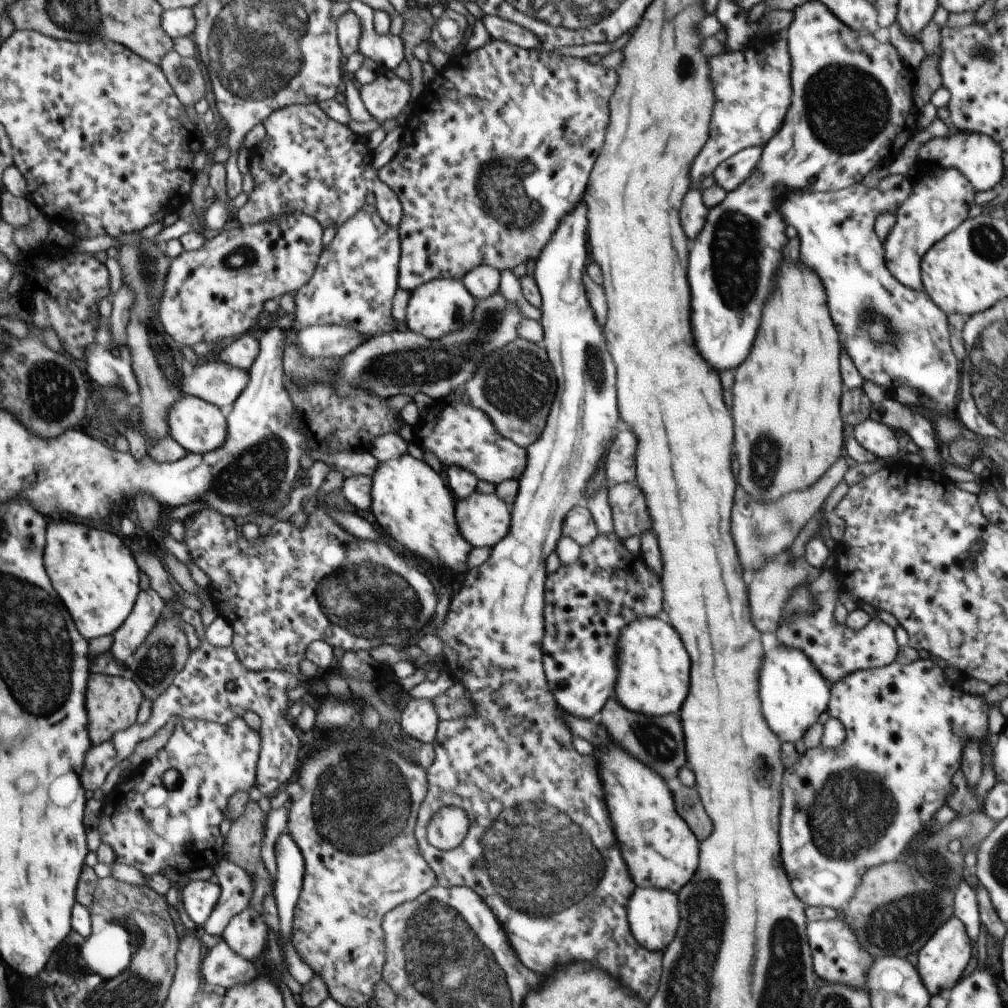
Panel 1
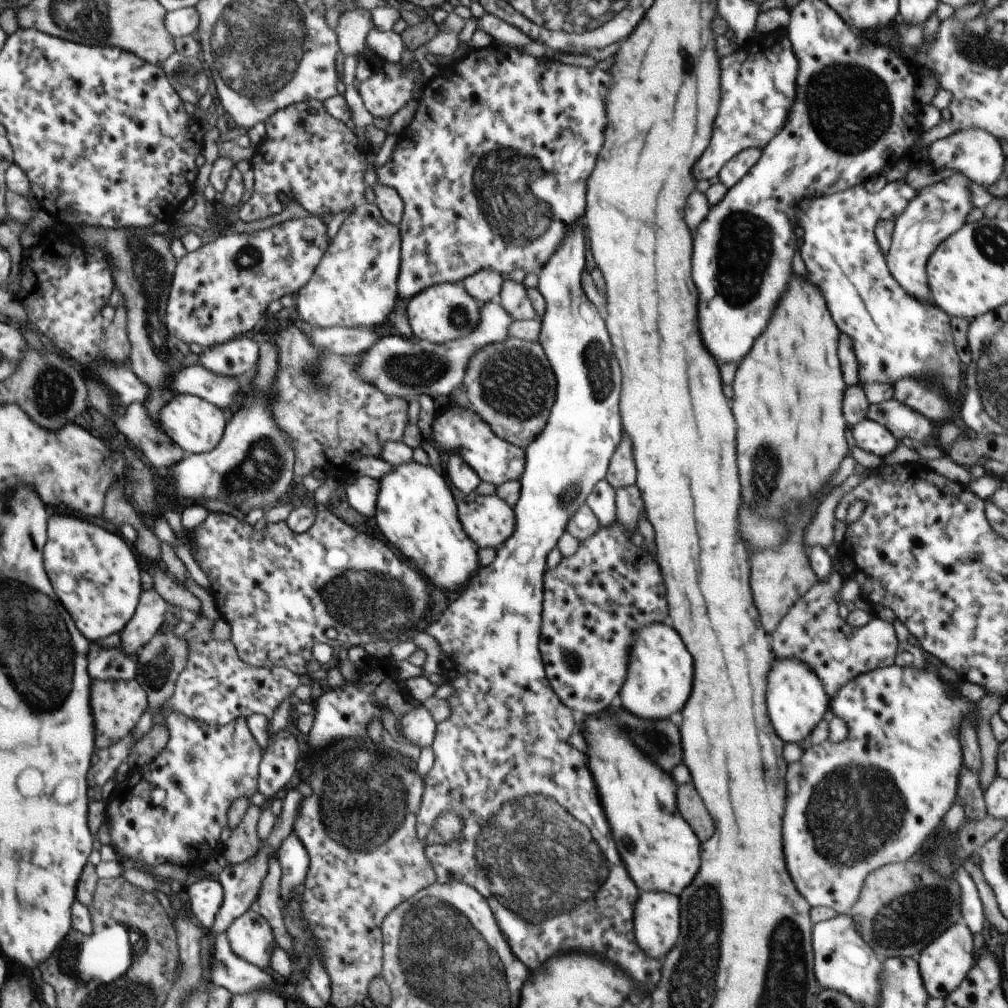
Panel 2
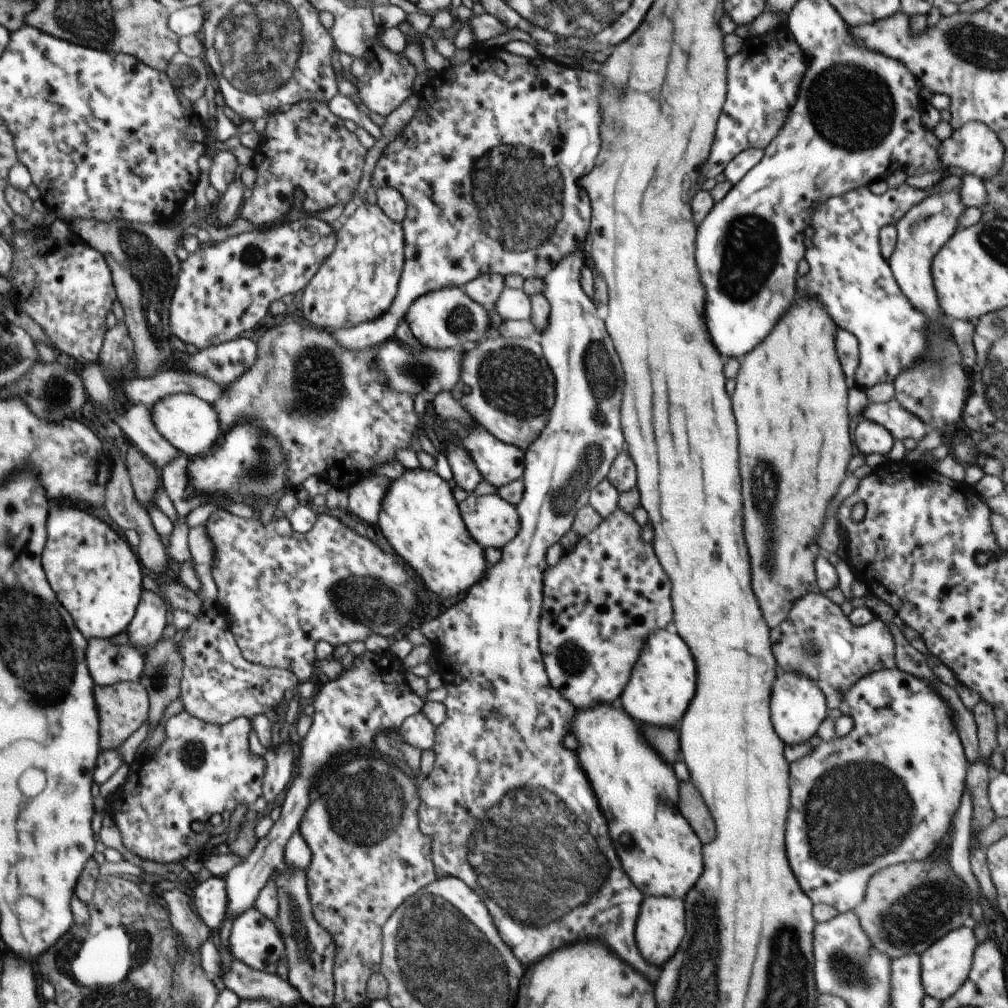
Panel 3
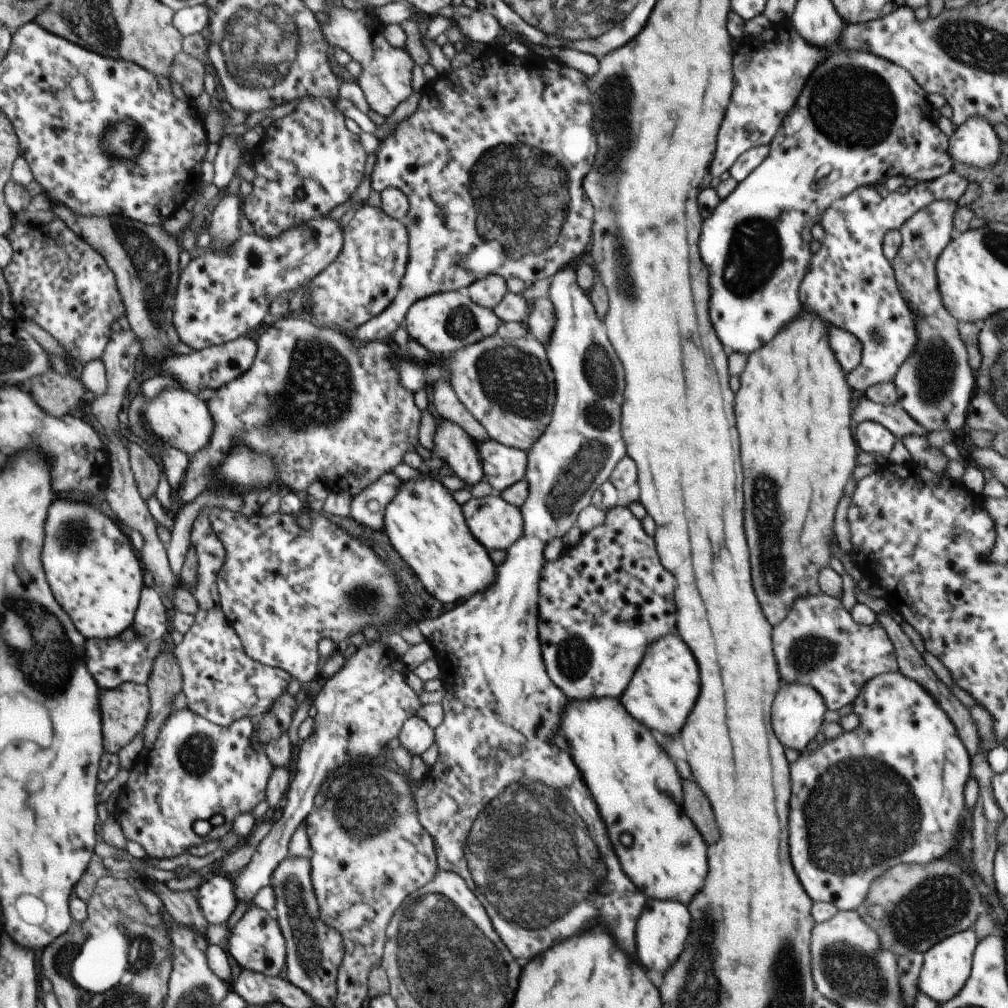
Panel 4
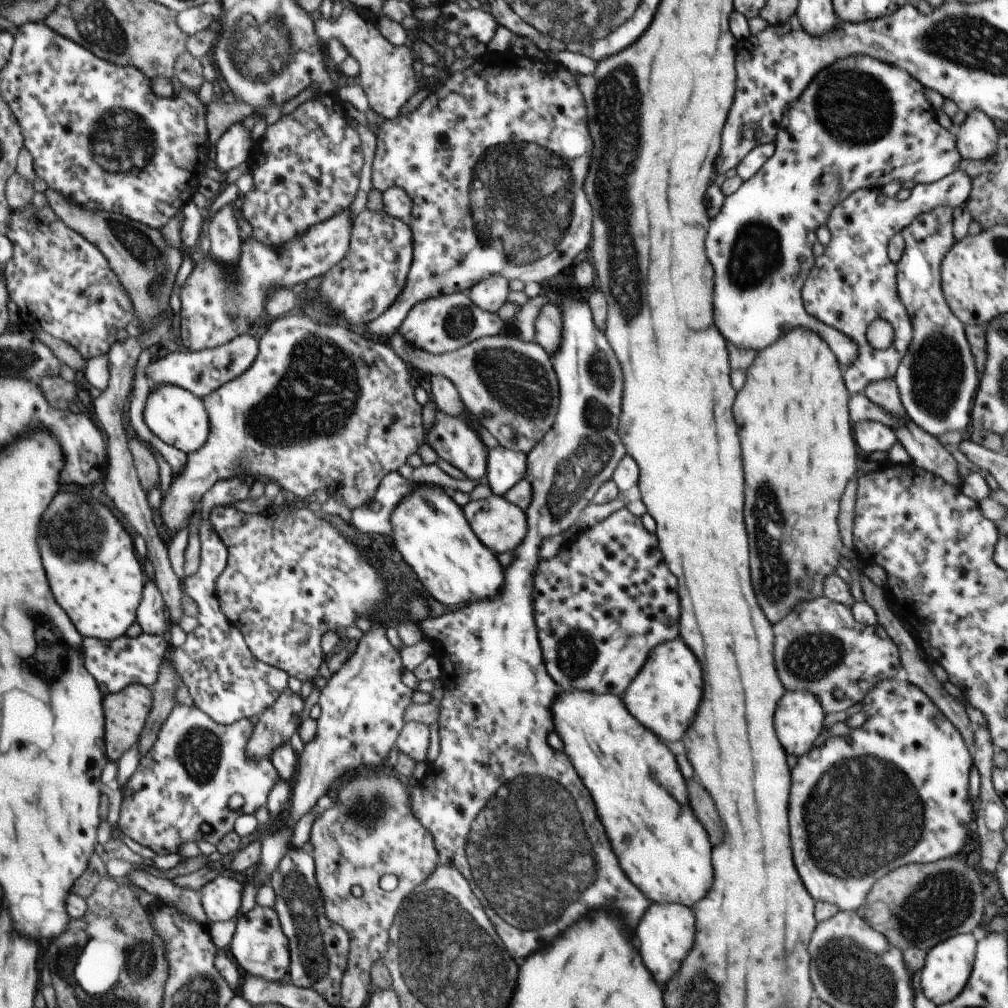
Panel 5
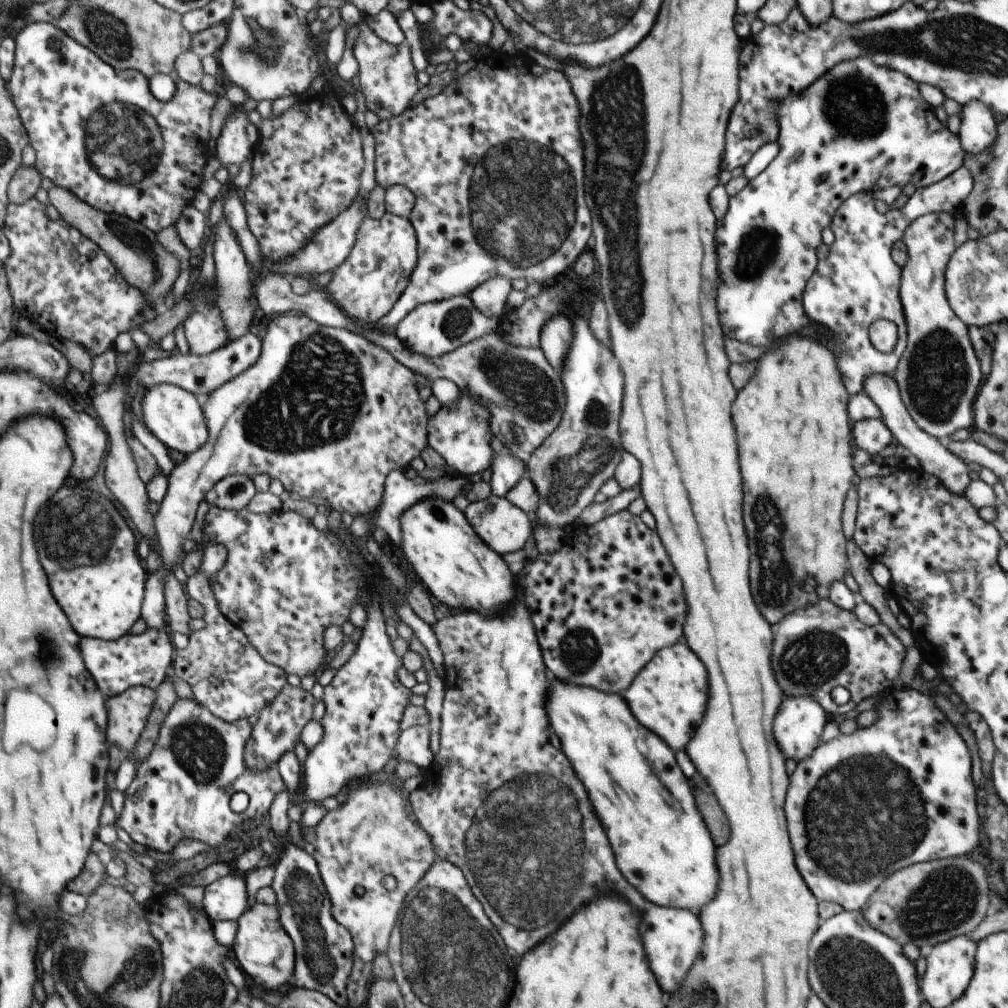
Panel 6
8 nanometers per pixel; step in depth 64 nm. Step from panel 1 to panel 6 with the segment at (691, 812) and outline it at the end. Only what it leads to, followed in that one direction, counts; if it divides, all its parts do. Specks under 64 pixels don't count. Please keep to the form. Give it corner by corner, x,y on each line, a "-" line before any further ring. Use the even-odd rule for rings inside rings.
698,786
696,788
696,804
698,804
698,810
700,810
700,814
702,814
708,830
710,830
710,834
712,834
714,844
716,846
726,844
730,830
728,830
726,816
722,812
722,808
718,806
716,798
712,794
708,794
702,786

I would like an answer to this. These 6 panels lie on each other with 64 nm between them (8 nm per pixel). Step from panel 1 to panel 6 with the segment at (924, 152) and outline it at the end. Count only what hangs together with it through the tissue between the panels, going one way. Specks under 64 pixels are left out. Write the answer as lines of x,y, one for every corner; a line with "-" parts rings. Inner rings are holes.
970,100
970,103
964,104
960,110
961,125
958,130
959,143
967,157
979,157
985,155
986,148
993,146
997,136
997,122
990,108
978,100

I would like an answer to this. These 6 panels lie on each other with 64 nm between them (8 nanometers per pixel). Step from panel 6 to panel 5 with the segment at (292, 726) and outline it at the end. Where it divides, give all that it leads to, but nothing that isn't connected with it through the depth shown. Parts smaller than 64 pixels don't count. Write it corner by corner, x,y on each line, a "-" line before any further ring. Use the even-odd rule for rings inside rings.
286,688
255,723
256,729
248,742
248,756
254,760
270,759
276,748
290,743
292,735
298,732
302,724
300,715
304,701
300,692

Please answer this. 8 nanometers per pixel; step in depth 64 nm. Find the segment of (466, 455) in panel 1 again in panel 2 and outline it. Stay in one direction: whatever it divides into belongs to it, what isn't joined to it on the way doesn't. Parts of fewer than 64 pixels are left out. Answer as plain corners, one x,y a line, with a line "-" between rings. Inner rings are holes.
453,404
450,410
437,411
429,442
434,444
435,449
444,450
446,454
462,456
462,460
470,464
470,468
476,471
481,481
489,482
495,487
522,478
526,464
525,449
498,438
490,426
476,412
470,412
470,409

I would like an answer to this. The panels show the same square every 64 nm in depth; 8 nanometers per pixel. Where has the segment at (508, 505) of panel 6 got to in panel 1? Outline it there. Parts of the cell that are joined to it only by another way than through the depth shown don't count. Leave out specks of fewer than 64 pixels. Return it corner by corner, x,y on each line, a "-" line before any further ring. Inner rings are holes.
474,491
464,498
458,498
455,501
455,516
460,534
472,547
494,548
510,532
512,522
511,509
495,492
480,494

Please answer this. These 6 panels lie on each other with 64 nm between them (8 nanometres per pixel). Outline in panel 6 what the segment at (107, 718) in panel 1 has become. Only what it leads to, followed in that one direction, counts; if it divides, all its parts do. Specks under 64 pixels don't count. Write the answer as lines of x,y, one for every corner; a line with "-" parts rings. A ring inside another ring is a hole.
143,686
130,687
121,695
107,698
110,770
113,773
118,772
120,764
129,758
133,748
140,742
141,735
144,734
145,727
148,726
149,716
152,714
156,700
156,690

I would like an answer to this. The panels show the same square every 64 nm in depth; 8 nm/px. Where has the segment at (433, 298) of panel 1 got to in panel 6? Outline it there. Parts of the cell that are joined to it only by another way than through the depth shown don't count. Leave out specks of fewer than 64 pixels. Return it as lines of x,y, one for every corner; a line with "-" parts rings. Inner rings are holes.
469,295
454,296
438,302
420,304
397,324
395,335
410,352
426,358
438,358
484,334
496,333
499,320
499,318
486,318
482,312
478,312

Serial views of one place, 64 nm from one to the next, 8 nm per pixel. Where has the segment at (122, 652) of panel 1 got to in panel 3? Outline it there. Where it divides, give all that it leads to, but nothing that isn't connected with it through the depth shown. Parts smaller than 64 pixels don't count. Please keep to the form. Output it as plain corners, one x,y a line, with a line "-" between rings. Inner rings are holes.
145,590
141,595
141,606
138,607
138,614
133,616
133,623
130,624
128,640
134,648
147,648
156,646
162,638
166,625
170,623
166,614
171,607
161,594

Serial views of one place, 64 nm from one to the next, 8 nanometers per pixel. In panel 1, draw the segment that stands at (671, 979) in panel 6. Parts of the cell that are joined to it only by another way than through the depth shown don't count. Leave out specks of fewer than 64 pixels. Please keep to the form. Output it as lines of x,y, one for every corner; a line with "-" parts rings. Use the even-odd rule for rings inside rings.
636,887
634,894
628,900
626,910
632,934
638,944
642,945
642,948
646,948
650,952
656,952
656,950
666,948
672,942
680,920
677,893
666,889

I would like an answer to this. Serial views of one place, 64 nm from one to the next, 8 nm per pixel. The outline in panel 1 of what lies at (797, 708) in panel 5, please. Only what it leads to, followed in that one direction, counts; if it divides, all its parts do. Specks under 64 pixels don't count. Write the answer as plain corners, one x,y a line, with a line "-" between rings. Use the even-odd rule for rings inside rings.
778,645
768,650
762,660
762,672
758,682
762,716
766,718
770,730
782,742
802,740
808,728
816,724
820,715
828,710
831,684
818,672
818,667
812,664
812,660
802,649

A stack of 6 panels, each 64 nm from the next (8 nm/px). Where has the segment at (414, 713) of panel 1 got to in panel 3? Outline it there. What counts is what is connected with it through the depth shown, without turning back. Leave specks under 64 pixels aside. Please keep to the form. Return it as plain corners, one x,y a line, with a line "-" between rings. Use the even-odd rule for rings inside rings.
420,711
404,720
396,737
414,748
430,750
435,741
435,726

